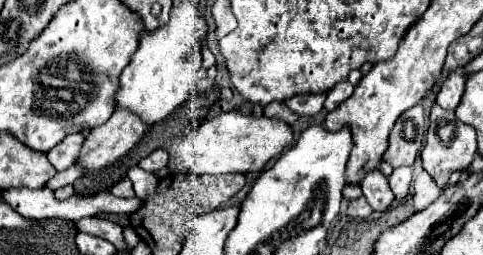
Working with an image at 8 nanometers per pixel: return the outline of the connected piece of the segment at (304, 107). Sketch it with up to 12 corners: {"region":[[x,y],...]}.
{"region":[[299,94],[285,104],[299,116],[315,116],[325,94]]}

